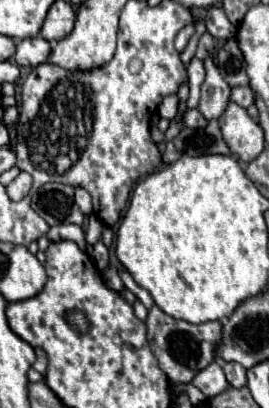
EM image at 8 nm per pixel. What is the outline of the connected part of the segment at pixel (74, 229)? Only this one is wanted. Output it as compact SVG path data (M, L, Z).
M60 224L60 226L52 226L46 232L48 240L72 240L76 242L84 252L90 252L92 248L88 248L88 244L84 242L84 230L76 224Z

